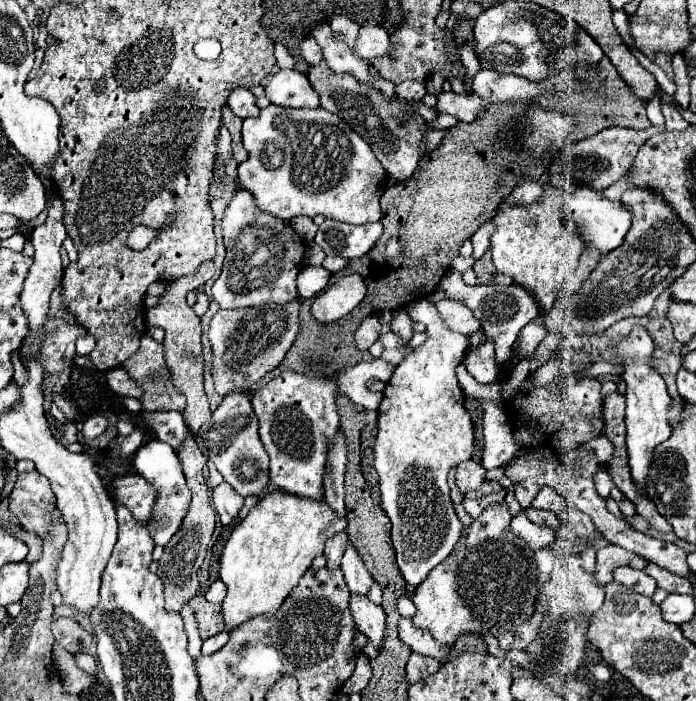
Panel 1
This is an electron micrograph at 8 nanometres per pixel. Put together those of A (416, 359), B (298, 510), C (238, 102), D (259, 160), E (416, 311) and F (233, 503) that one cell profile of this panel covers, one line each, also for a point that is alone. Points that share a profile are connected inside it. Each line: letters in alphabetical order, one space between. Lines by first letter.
A E
B
C
D
F

